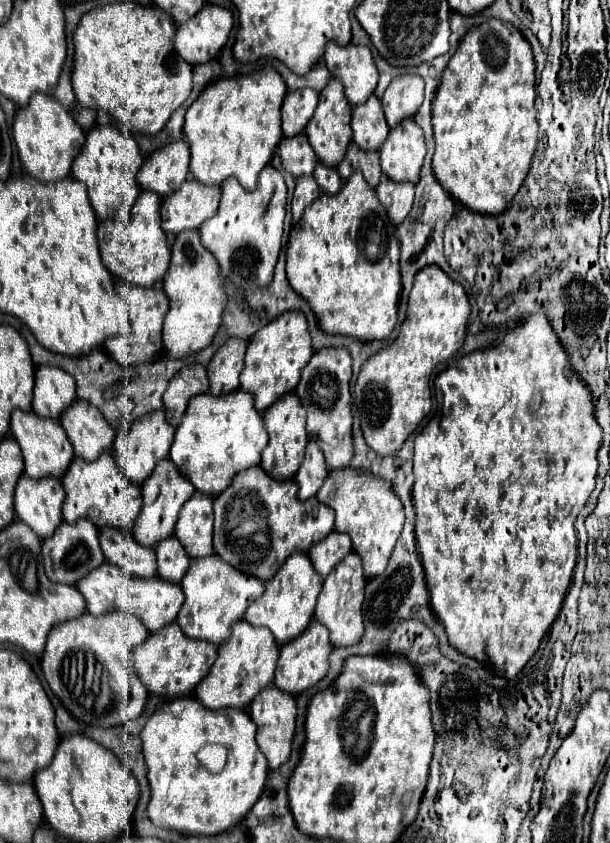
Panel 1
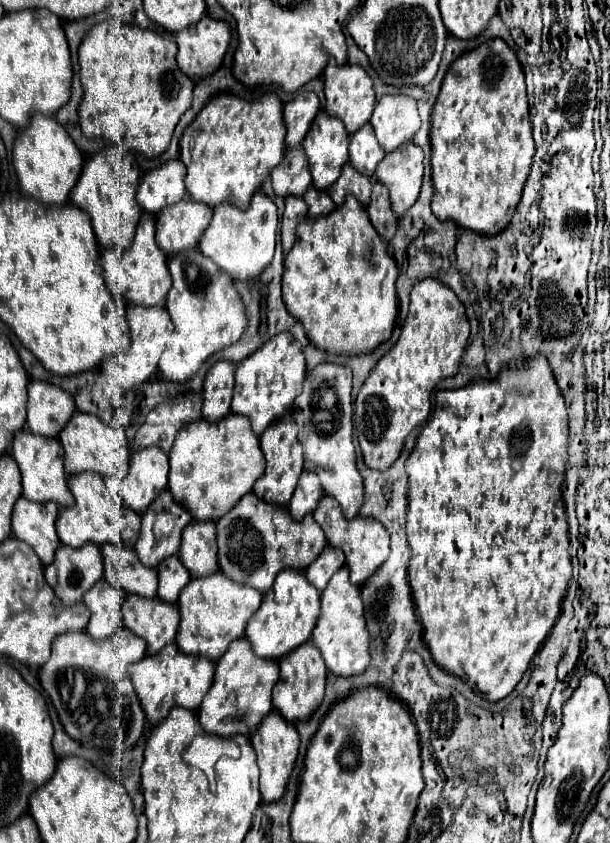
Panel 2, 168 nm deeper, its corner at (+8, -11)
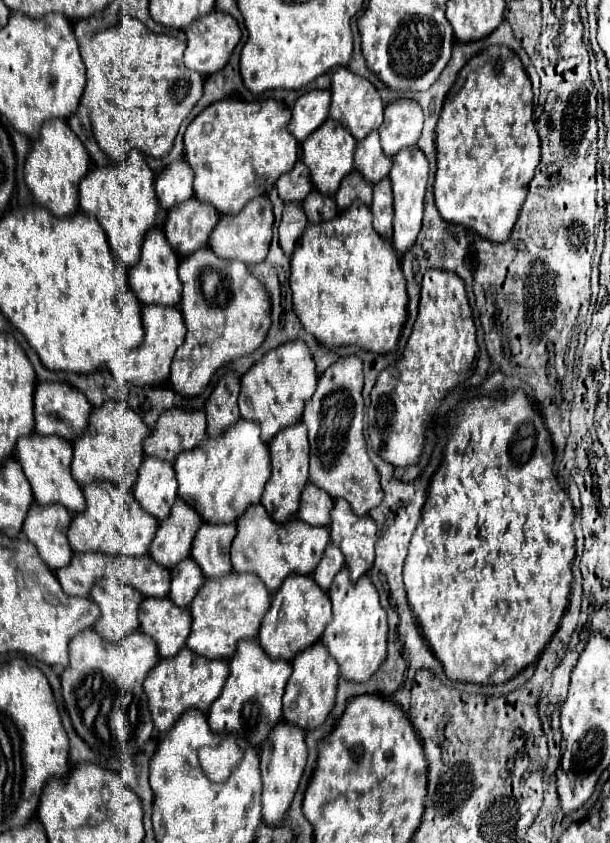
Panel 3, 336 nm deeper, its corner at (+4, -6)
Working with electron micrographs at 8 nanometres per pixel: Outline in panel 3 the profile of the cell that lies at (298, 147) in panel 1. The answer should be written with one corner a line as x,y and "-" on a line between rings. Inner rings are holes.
301,160
295,164
295,168
291,172
281,174
281,178
277,180
275,186
277,186
279,198
283,202
303,202
303,198
313,190
311,174

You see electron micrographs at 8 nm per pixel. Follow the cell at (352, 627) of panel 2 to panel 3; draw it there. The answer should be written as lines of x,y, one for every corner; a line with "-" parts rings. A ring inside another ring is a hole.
345,566
333,578
329,598
333,604
333,620
323,630
321,642
337,660
343,678
353,682
365,682
367,678
371,678
371,674
375,674
375,670
387,656
387,614
379,604
379,594
371,584
369,576
351,582
349,568

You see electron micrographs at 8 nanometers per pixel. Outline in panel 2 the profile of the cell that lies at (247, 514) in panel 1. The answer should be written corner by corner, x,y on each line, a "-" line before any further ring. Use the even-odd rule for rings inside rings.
247,493
227,515
223,515
223,519
219,519
217,545
221,571
229,579
265,593
271,589
281,569
305,571
319,557
327,539
313,515
305,515
303,521
293,521
283,505
271,505
257,499
253,493

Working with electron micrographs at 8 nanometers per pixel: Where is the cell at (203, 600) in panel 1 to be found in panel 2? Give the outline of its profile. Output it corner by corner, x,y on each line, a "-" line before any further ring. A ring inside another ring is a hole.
221,571
209,577
195,577
179,595
181,625
177,633
177,647
189,655
203,655
211,661
219,659
227,651
229,643
243,637
247,621
261,605
261,595
253,587
243,587
227,579

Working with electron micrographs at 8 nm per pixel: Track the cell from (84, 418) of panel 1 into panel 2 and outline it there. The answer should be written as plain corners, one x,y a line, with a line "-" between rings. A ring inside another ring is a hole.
75,413
67,427
61,431
59,441
65,449
65,469
69,475
77,475
83,471
95,471
101,477
125,477
129,467
129,447
125,431
117,431
105,425
97,415
91,413

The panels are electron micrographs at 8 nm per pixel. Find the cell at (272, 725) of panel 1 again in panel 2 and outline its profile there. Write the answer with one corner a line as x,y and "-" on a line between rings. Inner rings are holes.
271,711
271,715
267,715
259,725
259,729
253,733
251,745
257,753
257,763
261,769
261,779
259,779
261,803
275,803
283,797
289,777
293,773
293,767
299,755
299,733
293,723
285,721
277,711

